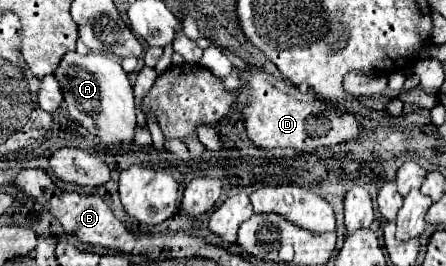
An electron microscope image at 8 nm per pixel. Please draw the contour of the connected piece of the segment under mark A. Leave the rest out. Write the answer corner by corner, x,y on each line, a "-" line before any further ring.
70,51
60,61
56,79
62,87
64,103
70,117
80,127
84,127
92,137
96,137
100,143
108,147
126,145
134,141
136,133
134,93
128,75
124,73
120,61
114,55
88,53
82,57
76,51

